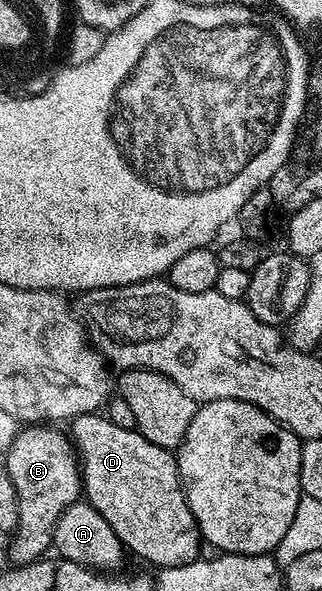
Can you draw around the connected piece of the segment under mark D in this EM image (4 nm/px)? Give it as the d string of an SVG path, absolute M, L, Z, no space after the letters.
M100 413L80 415L71 420L70 427L70 438L82 464L83 498L94 509L98 509L102 517L106 517L110 529L118 533L125 548L131 554L133 551L138 558L153 563L156 569L184 566L195 560L201 554L202 540L194 513L190 513L190 505L184 496L184 485L180 482L175 454L167 447L146 441L146 437L142 437L137 430L118 429L118 425L114 425Z

